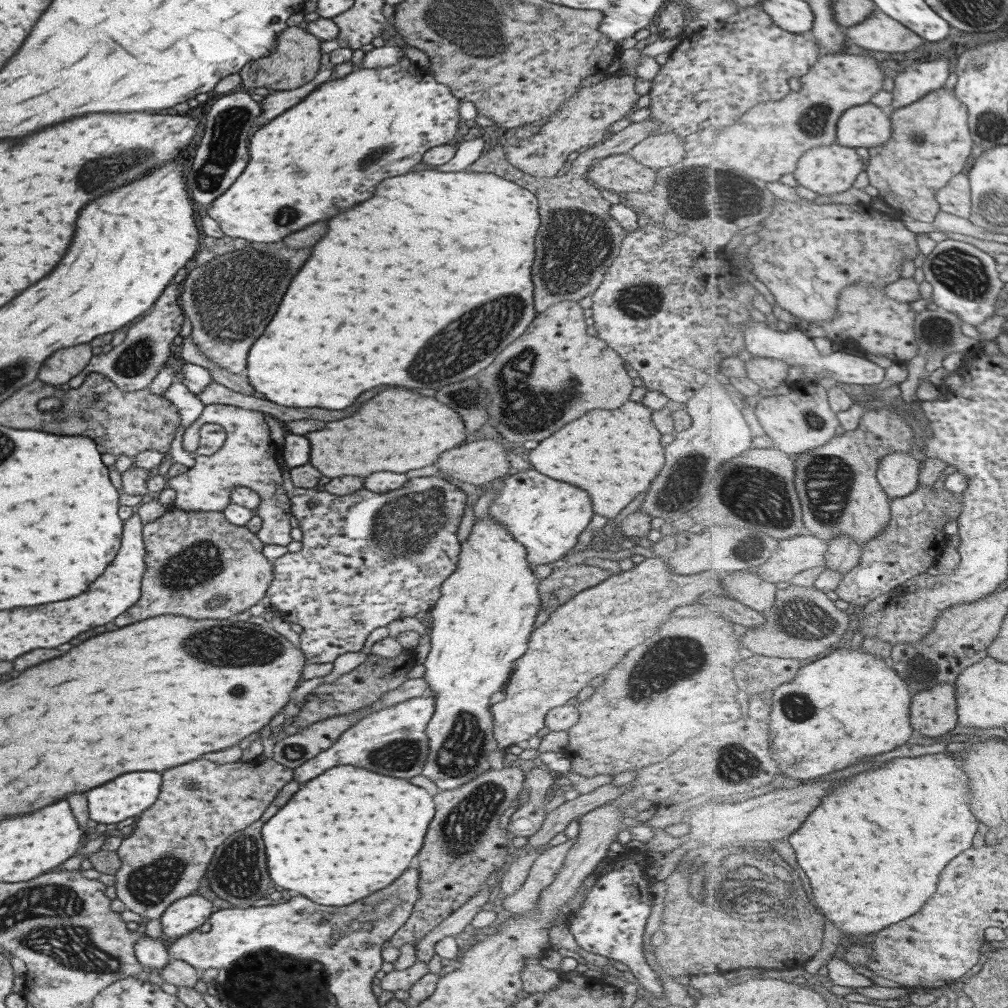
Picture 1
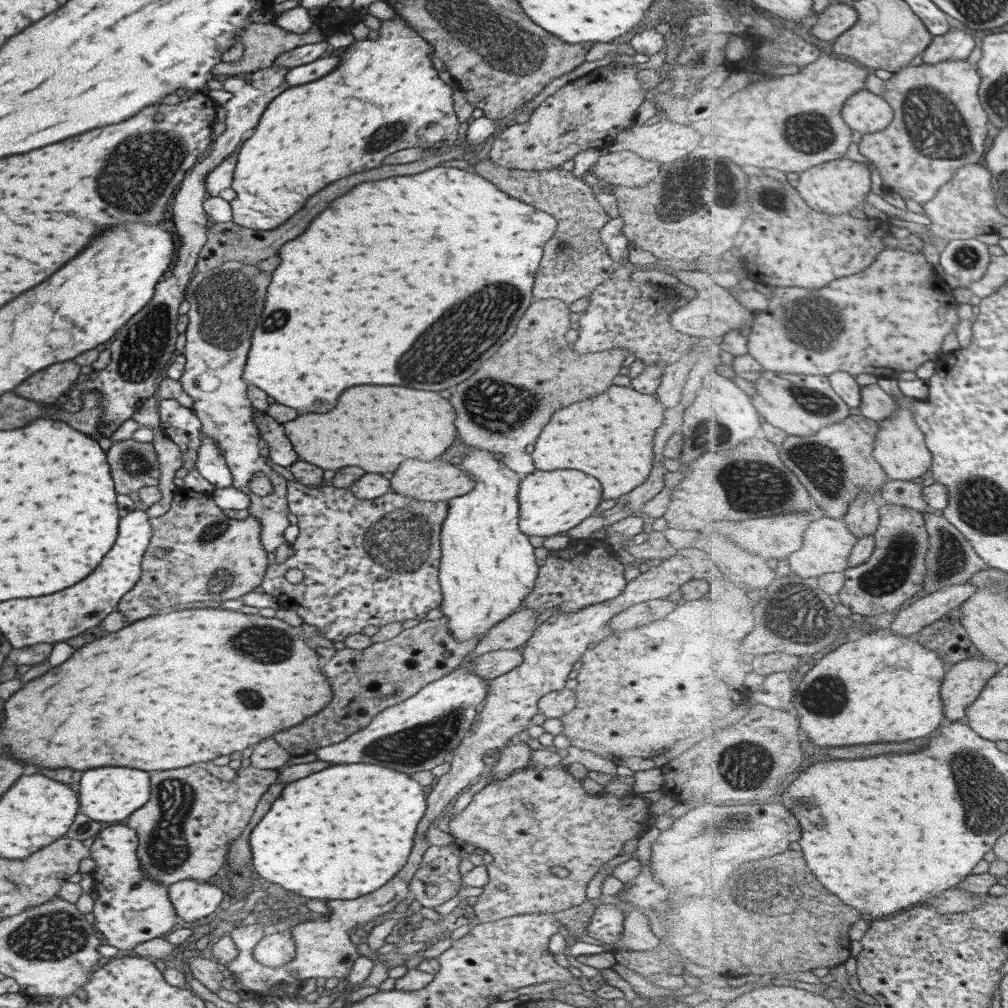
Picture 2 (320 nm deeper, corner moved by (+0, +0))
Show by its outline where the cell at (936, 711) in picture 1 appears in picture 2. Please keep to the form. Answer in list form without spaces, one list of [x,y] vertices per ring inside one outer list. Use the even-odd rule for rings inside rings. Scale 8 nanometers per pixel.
[[[983,656],[970,657],[951,665],[942,686],[941,700],[946,708],[946,718],[967,721],[967,708],[982,695],[983,689],[1001,669],[1002,664]]]

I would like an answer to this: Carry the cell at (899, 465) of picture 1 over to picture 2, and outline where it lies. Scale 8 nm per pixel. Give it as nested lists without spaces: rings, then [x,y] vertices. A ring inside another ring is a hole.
[[[902,393],[893,397],[899,405],[899,412],[896,417],[881,421],[881,432],[876,440],[874,457],[882,464],[889,480],[910,481],[923,476],[927,470],[931,471],[934,454],[927,446],[921,425],[915,422],[915,414],[911,410],[915,403],[914,398]]]

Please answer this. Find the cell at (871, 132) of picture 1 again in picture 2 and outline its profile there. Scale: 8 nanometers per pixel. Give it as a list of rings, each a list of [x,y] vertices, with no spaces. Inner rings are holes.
[[[869,89],[856,92],[842,110],[845,122],[862,135],[887,128],[894,119],[894,108],[881,95]]]

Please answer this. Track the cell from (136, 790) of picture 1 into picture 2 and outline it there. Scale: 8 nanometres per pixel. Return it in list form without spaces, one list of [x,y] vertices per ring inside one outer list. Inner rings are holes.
[[[91,768],[79,780],[79,811],[97,822],[118,822],[141,808],[149,796],[149,776],[133,768]]]

